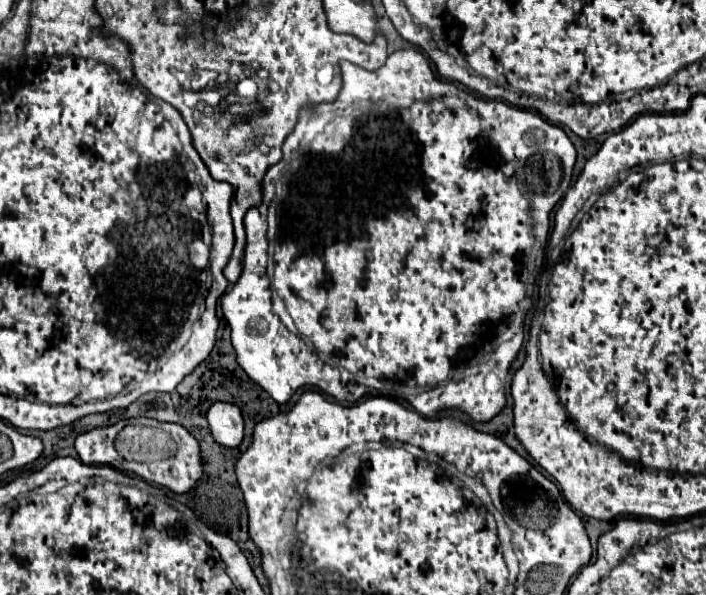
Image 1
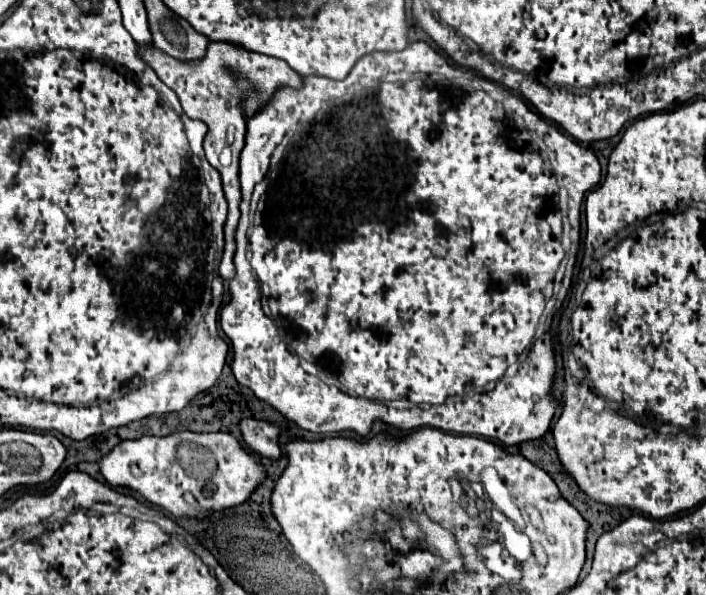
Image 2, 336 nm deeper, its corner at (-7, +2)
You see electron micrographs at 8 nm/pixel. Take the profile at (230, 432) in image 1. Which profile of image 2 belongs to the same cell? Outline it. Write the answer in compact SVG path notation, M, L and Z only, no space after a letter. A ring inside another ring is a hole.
M248 417L248 419L242 419L240 429L242 429L242 437L244 437L246 445L252 451L256 451L258 455L270 457L270 459L280 459L282 457L282 449L278 445L282 429L278 425Z

